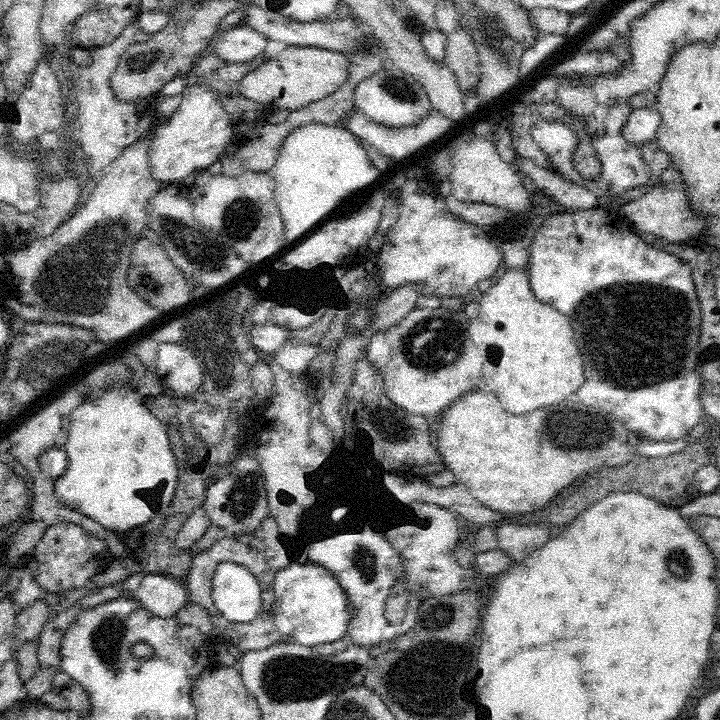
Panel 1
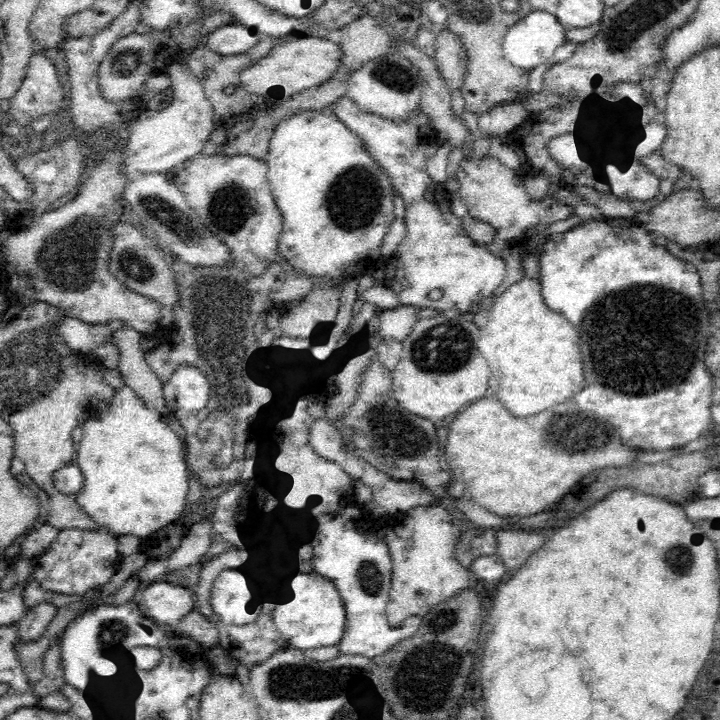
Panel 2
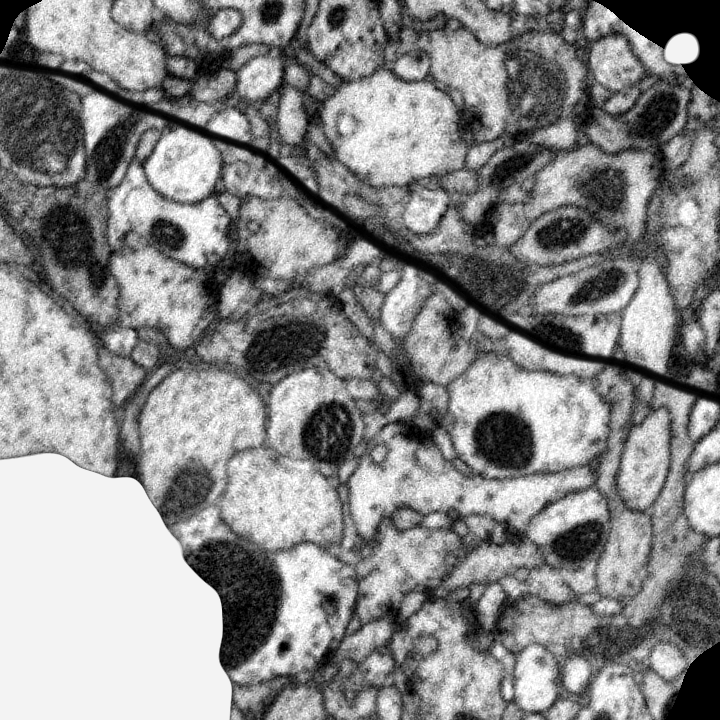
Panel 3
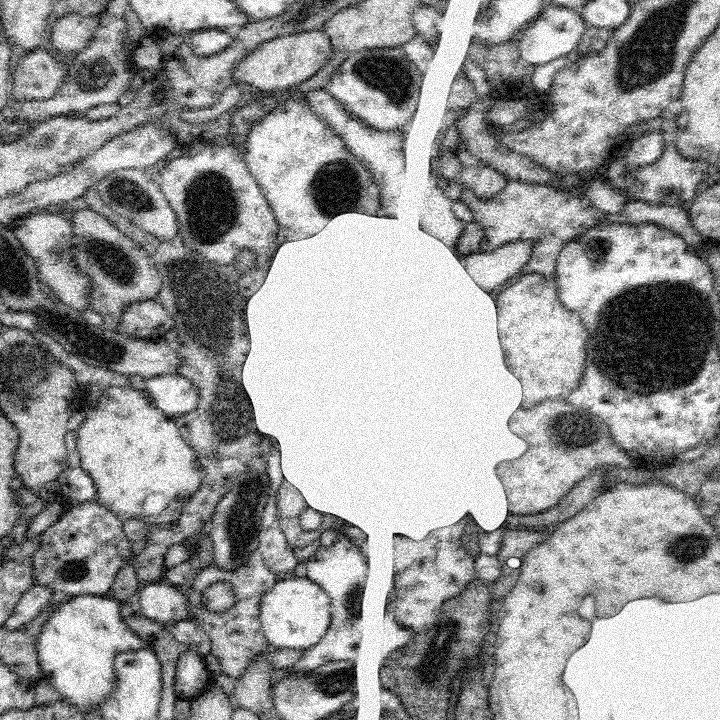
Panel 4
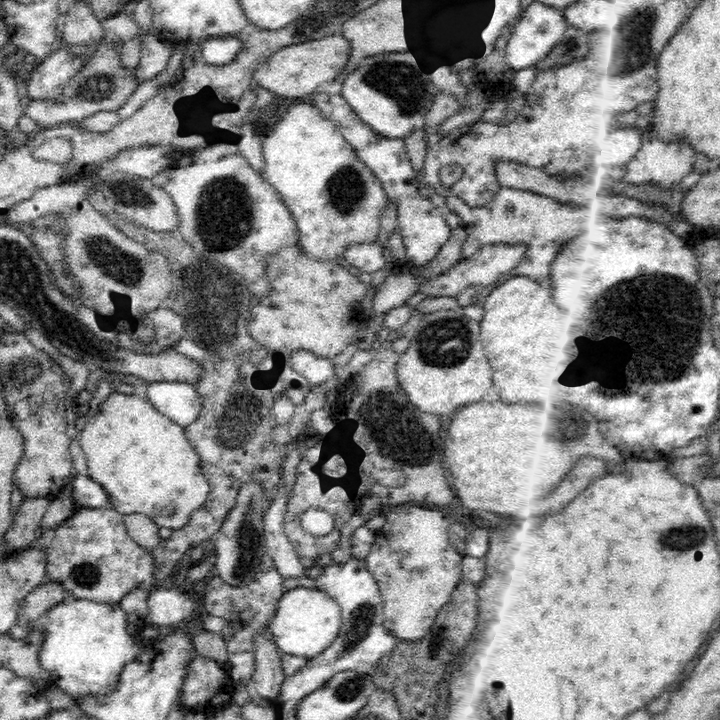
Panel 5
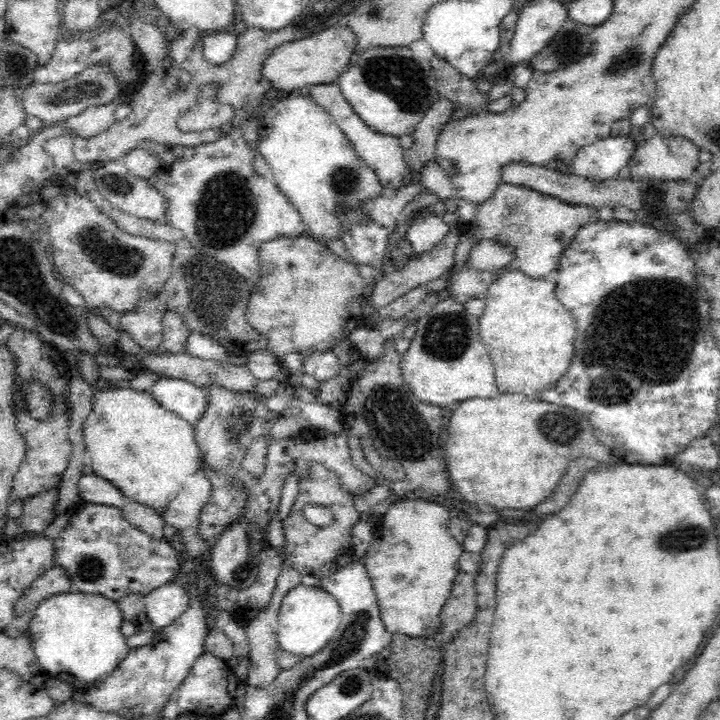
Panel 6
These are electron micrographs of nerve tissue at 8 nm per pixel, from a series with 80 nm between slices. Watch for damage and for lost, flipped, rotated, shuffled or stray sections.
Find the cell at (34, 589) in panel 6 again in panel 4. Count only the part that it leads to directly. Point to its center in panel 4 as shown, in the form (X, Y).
(30, 606)

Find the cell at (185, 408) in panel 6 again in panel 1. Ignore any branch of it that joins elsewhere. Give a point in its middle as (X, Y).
(178, 371)

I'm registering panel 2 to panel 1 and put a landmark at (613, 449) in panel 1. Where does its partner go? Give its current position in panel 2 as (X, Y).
(616, 453)

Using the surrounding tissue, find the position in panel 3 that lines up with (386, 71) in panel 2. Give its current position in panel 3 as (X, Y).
(589, 536)

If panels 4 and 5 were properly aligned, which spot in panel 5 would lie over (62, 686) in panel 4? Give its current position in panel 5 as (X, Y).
(73, 693)

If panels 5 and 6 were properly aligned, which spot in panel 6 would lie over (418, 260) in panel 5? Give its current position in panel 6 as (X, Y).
(419, 255)

